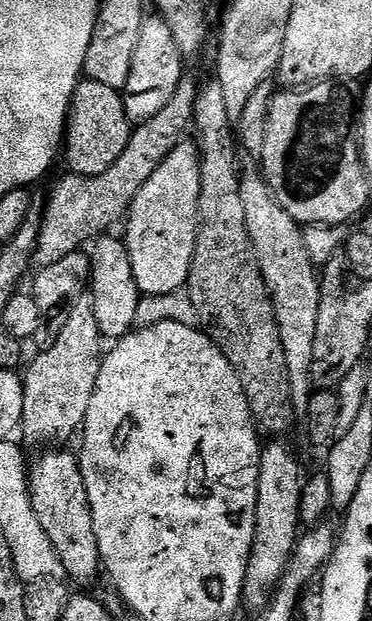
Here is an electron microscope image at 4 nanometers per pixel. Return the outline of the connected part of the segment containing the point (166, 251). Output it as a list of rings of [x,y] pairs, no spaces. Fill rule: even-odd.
[[[181,141],[166,159],[162,159],[158,171],[146,179],[142,191],[134,195],[134,203],[128,209],[126,244],[130,267],[134,267],[134,279],[145,297],[178,293],[188,283],[196,240],[200,238],[202,191],[200,151],[190,141]]]

